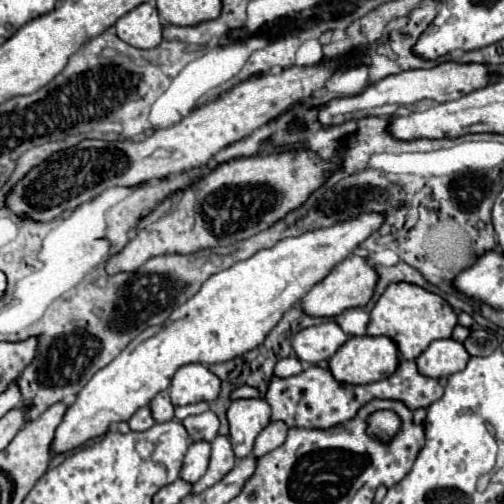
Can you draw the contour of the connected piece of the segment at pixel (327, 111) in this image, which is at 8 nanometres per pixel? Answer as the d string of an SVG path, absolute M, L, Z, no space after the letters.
M446 61L432 69L402 71L398 75L388 75L382 81L368 85L366 91L360 95L330 101L328 105L320 109L320 123L330 127L350 119L362 119L370 115L394 115L400 107L410 111L434 107L434 103L446 103L446 99L460 99L462 95L468 95L470 91L478 91L478 87L486 87L494 79L498 79L498 75L490 75L490 67L484 63Z

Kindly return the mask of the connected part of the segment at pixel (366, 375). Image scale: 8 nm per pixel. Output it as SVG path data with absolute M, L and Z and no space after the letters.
M350 337L330 359L330 371L336 381L346 385L362 385L362 383L374 383L378 379L390 377L400 363L398 347L392 339L386 337Z

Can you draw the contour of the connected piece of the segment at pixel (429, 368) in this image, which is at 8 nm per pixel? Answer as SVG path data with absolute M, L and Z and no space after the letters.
M440 339L430 343L430 347L416 359L418 371L432 379L442 379L454 375L454 371L462 371L466 367L470 355L464 345L454 339Z

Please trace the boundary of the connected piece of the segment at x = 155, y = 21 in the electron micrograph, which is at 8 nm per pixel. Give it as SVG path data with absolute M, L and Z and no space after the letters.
M142 3L116 21L116 35L138 49L154 49L162 43L162 23L156 7Z

